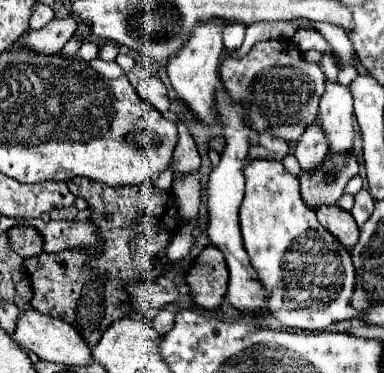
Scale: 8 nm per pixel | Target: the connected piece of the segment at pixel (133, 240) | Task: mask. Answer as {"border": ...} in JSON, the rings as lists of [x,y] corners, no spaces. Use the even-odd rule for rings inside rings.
{"border":[[[155,177],[147,179],[147,183],[141,183],[139,187],[103,187],[103,183],[91,183],[91,179],[71,179],[67,181],[67,185],[69,185],[69,191],[75,193],[75,197],[81,197],[89,203],[91,221],[99,225],[101,243],[97,251],[67,249],[59,253],[41,253],[37,257],[25,259],[23,265],[33,287],[31,307],[35,311],[43,311],[51,317],[59,317],[71,323],[79,331],[79,335],[93,347],[113,321],[123,319],[133,311],[131,299],[125,293],[125,287],[133,285],[135,281],[155,283],[159,275],[171,269],[167,247],[179,229],[179,209],[173,203],[173,195],[157,189]]]}

